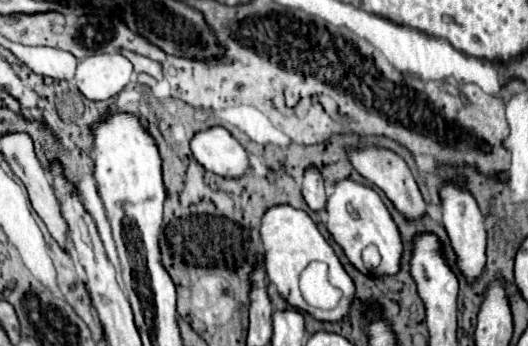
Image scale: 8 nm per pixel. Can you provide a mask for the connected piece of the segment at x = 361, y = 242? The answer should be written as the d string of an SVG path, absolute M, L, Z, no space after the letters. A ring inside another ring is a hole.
M338 180L334 186L332 186L332 192L326 200L326 214L328 214L328 232L332 234L332 238L342 246L344 254L348 256L348 260L360 270L360 272L368 272L368 268L364 268L364 262L362 262L362 250L368 246L368 244L374 244L380 252L380 266L376 268L380 274L382 272L398 272L398 264L400 264L400 256L402 256L402 242L400 242L400 234L398 234L398 228L388 212L388 208L384 206L382 198L378 196L376 190L364 186L364 184L358 184L354 180ZM352 204L358 212L360 212L360 218L352 218L346 210L346 206Z

